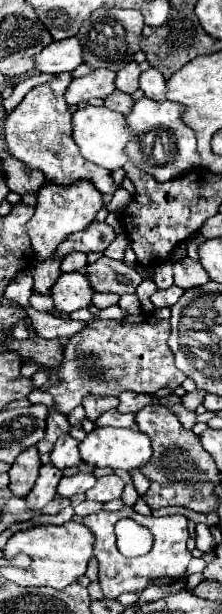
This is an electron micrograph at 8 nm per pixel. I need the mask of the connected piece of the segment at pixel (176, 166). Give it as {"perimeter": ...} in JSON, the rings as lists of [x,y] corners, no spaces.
{"perimeter":[[[143,96],[135,100],[135,106],[131,114],[127,116],[127,124],[131,130],[131,140],[127,144],[127,156],[137,168],[141,168],[143,172],[147,172],[159,182],[179,178],[181,174],[201,164],[197,146],[195,146],[195,134],[189,126],[183,124],[181,112],[183,112],[181,104],[175,104],[169,100],[151,100]]]}

